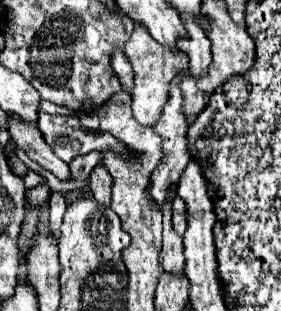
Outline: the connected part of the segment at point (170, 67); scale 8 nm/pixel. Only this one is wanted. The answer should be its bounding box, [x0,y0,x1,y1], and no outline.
[124,27,188,127]

